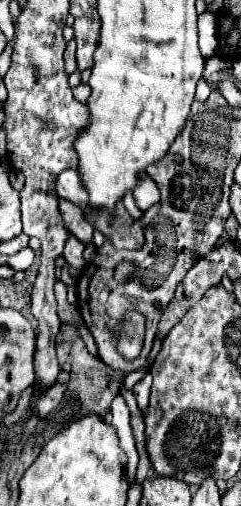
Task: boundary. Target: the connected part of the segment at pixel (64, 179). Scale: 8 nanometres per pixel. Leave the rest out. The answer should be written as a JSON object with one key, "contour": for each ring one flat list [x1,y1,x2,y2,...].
{"contour":[[72,169,68,171,62,171,58,181,56,181,56,191,62,199,74,203,76,207,80,209,86,209,88,205,88,195,86,195,86,189,82,187,82,181,80,181,80,175]]}

